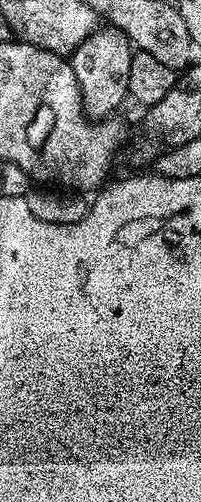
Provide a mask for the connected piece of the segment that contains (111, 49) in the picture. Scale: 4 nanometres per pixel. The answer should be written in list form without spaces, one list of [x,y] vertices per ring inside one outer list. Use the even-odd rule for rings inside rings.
[[[105,26],[103,30],[93,31],[70,55],[72,70],[80,84],[85,114],[91,120],[102,121],[112,117],[123,100],[126,101],[134,53],[133,45],[124,31]]]

